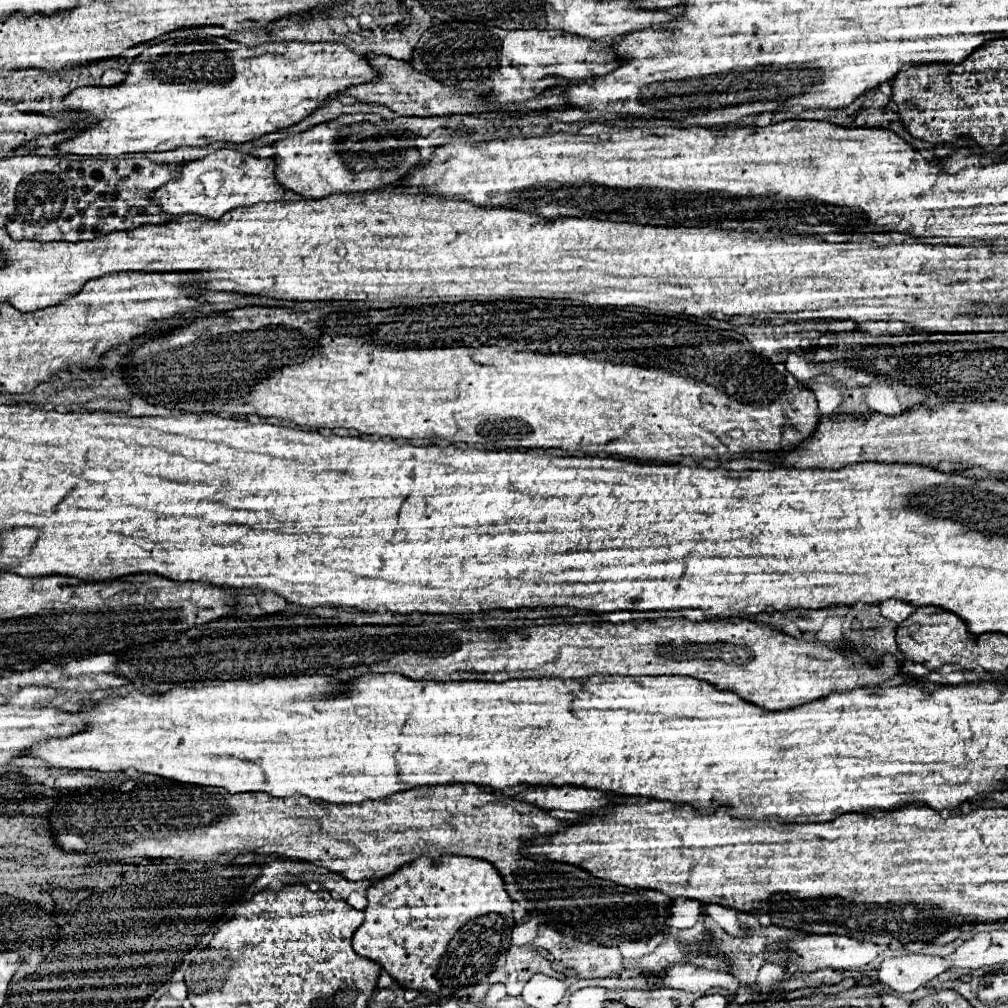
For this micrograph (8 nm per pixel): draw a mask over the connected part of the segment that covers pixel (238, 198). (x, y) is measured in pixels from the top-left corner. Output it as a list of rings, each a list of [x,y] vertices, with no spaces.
[[[223,150],[223,156],[209,154],[201,160],[183,162],[179,166],[179,178],[169,180],[155,190],[149,198],[171,216],[199,214],[207,218],[221,218],[225,212],[237,206],[251,206],[257,202],[283,200],[283,188],[273,176],[273,158],[255,158],[237,150]]]

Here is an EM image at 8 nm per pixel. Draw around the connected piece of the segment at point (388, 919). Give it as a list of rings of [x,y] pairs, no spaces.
[[[441,856],[437,862],[431,862],[427,864],[427,858],[417,858],[405,866],[401,866],[401,870],[389,874],[389,878],[381,878],[377,880],[375,884],[369,886],[367,890],[367,908],[363,910],[365,912],[365,920],[363,924],[357,928],[357,932],[353,934],[353,950],[357,954],[361,954],[363,958],[369,958],[377,964],[383,966],[383,970],[403,988],[407,990],[415,990],[415,992],[427,992],[427,994],[435,994],[435,996],[455,996],[457,992],[473,986],[473,984],[479,984],[483,978],[487,978],[493,968],[495,968],[495,962],[499,960],[499,956],[503,956],[509,946],[511,946],[511,930],[515,926],[515,920],[513,920],[513,902],[505,890],[505,882],[501,878],[501,874],[497,874],[497,870],[489,864],[489,862],[483,862],[483,860],[477,860],[477,858],[467,858],[467,856]]]

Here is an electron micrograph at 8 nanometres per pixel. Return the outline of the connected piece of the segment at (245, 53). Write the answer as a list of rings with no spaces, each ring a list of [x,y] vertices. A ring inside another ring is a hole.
[[[219,38],[213,42],[185,42],[185,46],[181,46],[181,74],[185,74],[181,82],[161,82],[161,78],[145,80],[153,78],[153,70],[149,64],[145,64],[145,56],[137,56],[131,62],[127,76],[121,84],[83,86],[69,92],[61,102],[71,112],[91,118],[91,126],[77,132],[75,138],[59,144],[59,150],[63,154],[117,158],[125,152],[161,152],[181,146],[209,146],[213,142],[243,144],[261,138],[267,132],[297,124],[315,108],[323,106],[329,96],[339,94],[353,84],[369,82],[375,78],[375,70],[371,70],[369,62],[343,44],[269,42],[249,48],[241,42],[233,42],[227,38]]]

